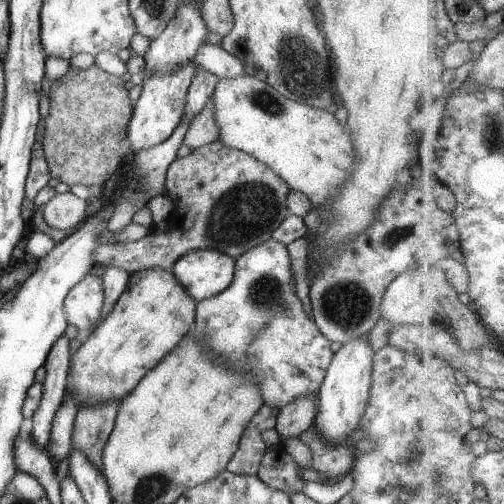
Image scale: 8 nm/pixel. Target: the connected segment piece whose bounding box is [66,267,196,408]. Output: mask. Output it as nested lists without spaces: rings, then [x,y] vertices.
[[[151,267],[128,273],[125,290],[117,297],[109,314],[88,334],[82,337],[78,350],[70,356],[66,390],[78,404],[77,408],[107,399],[118,402],[191,330],[196,302],[186,295],[169,270]]]

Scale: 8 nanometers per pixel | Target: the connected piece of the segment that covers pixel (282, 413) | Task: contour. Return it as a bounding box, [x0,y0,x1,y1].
[273,395,316,442]

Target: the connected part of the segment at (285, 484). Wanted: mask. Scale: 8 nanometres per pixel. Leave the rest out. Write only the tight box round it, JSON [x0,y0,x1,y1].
[256,447,305,492]

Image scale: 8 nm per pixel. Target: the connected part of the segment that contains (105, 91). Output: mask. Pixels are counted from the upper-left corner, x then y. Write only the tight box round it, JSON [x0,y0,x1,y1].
[42,62,132,186]

